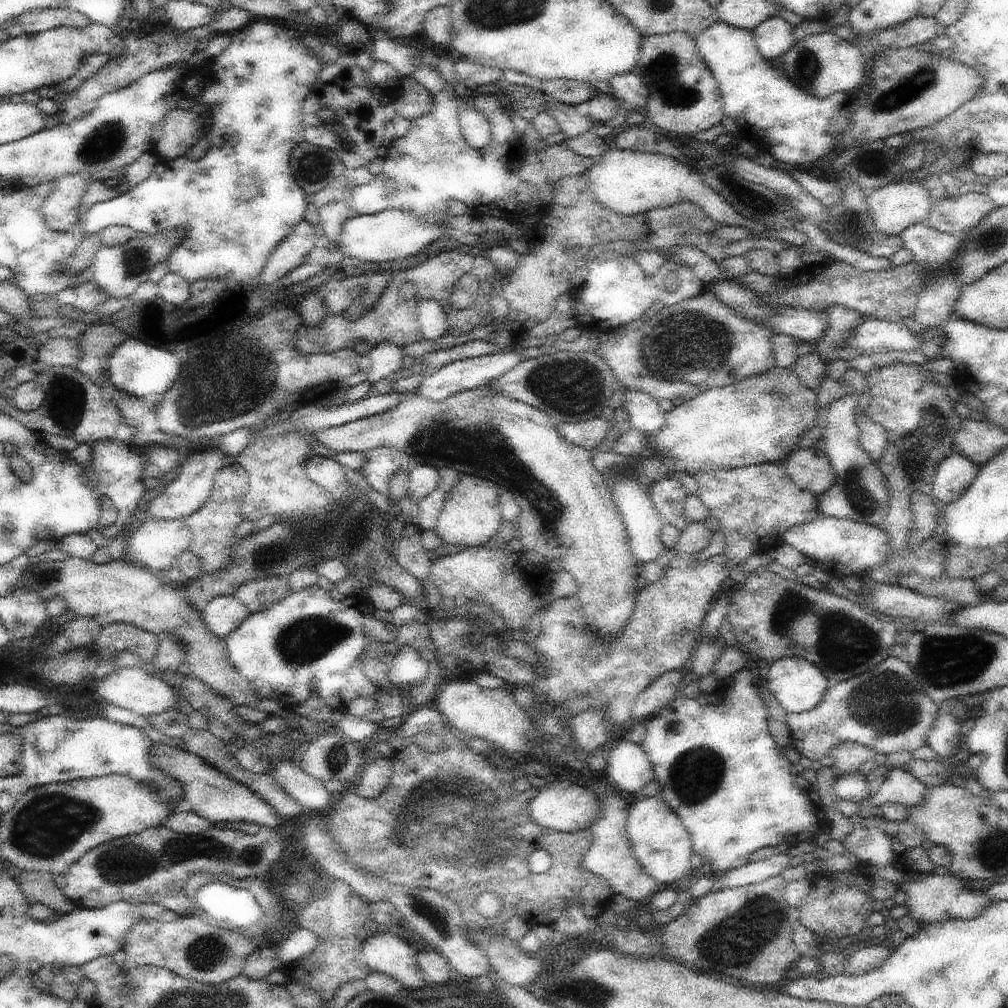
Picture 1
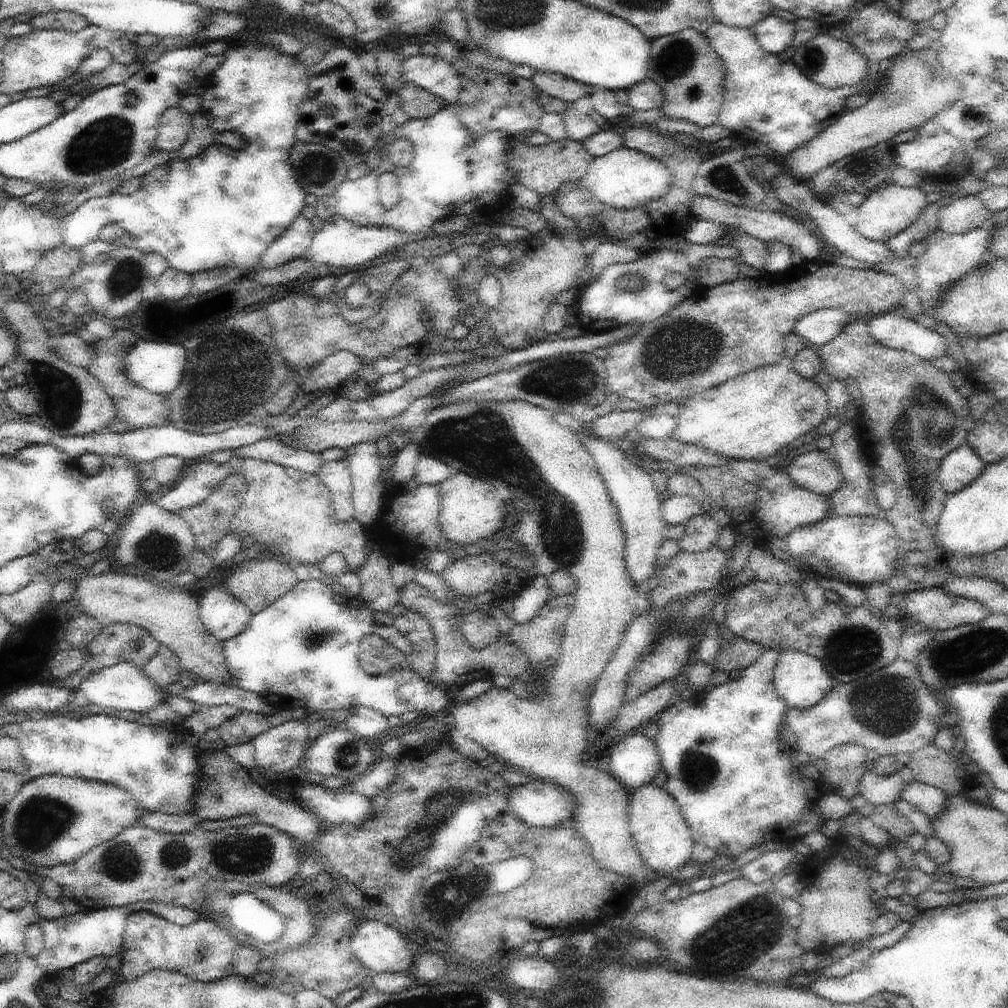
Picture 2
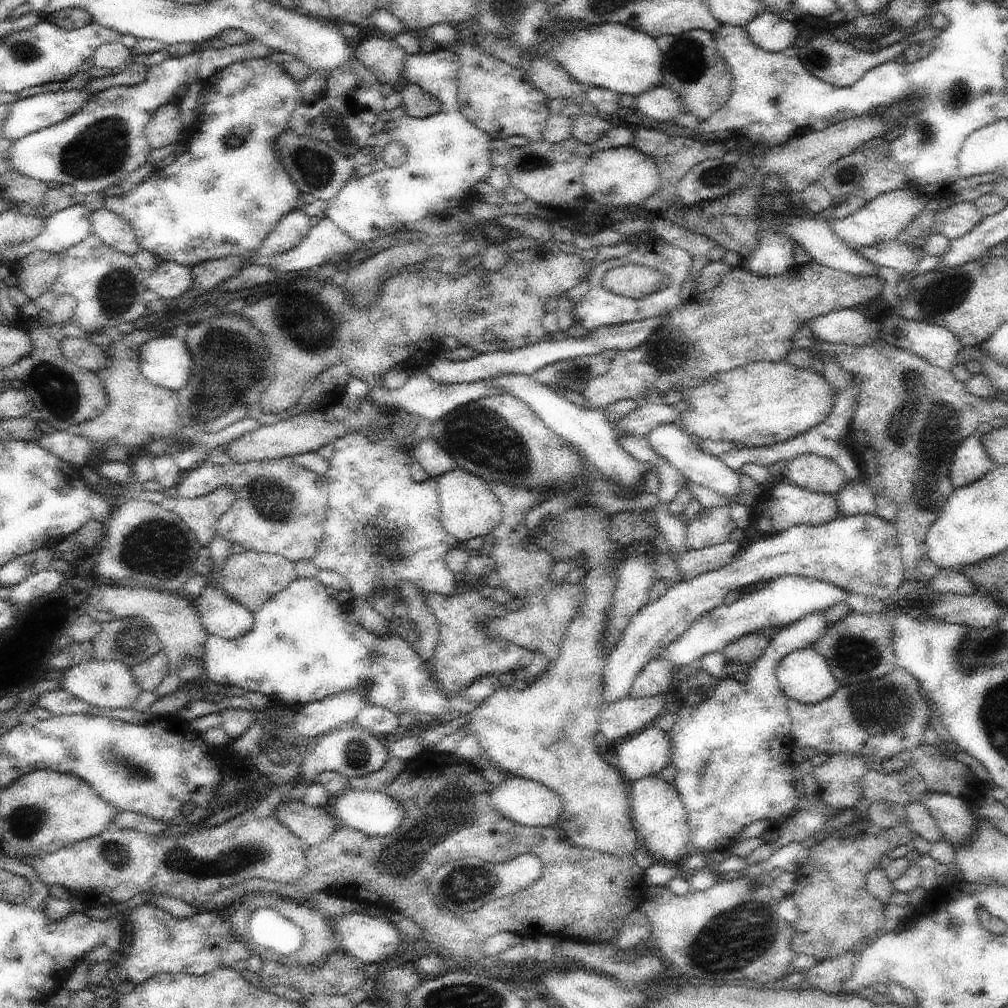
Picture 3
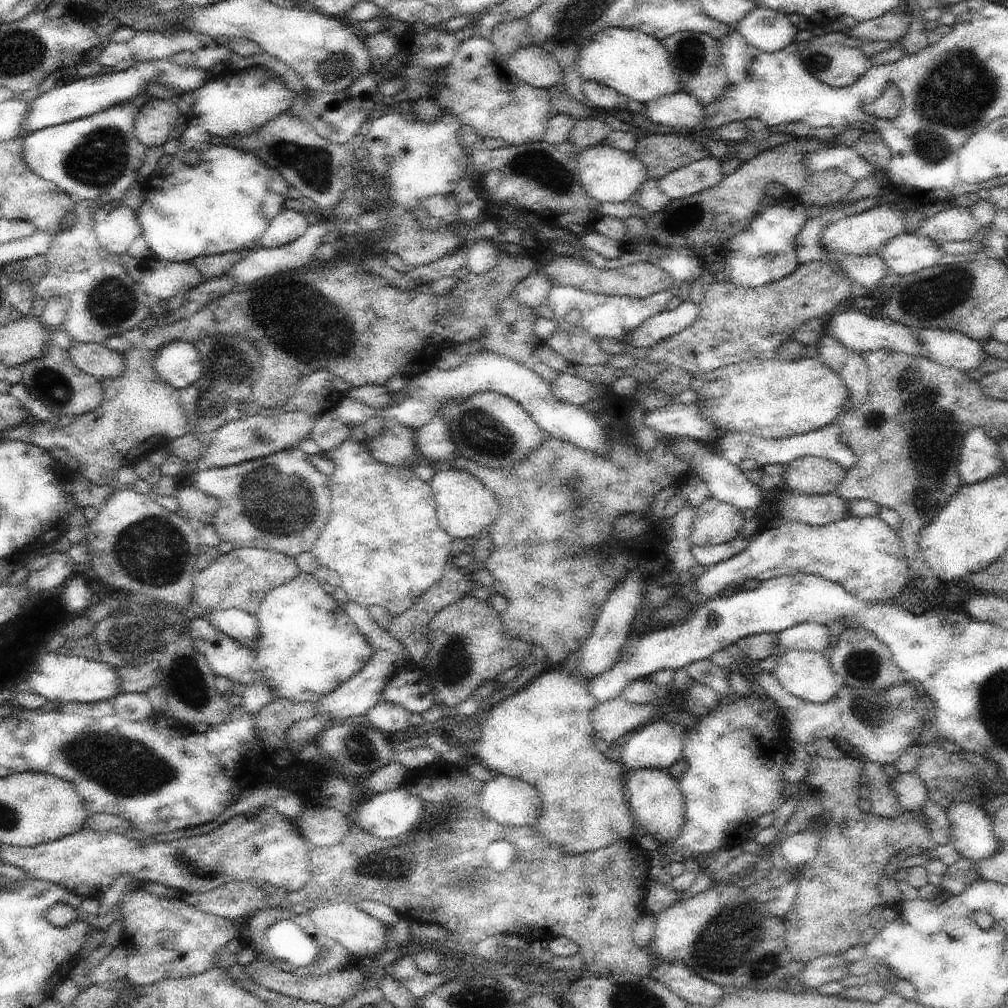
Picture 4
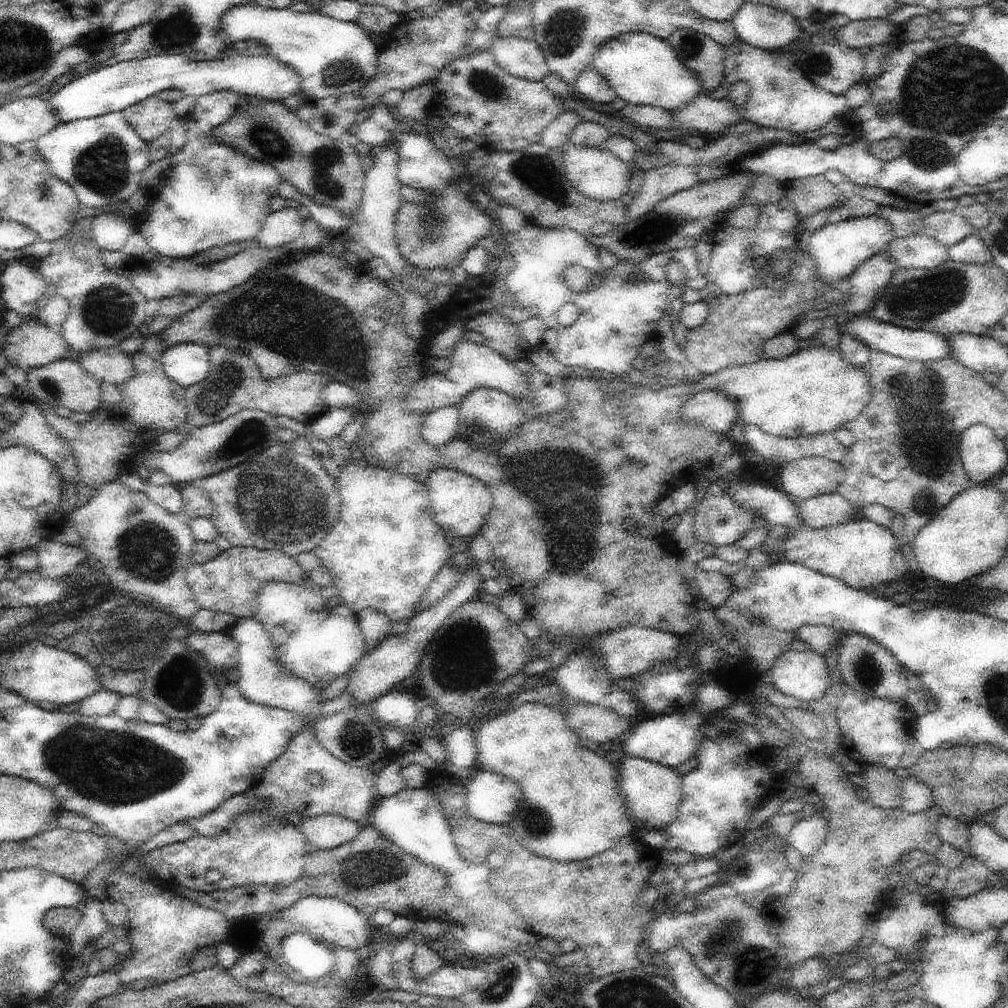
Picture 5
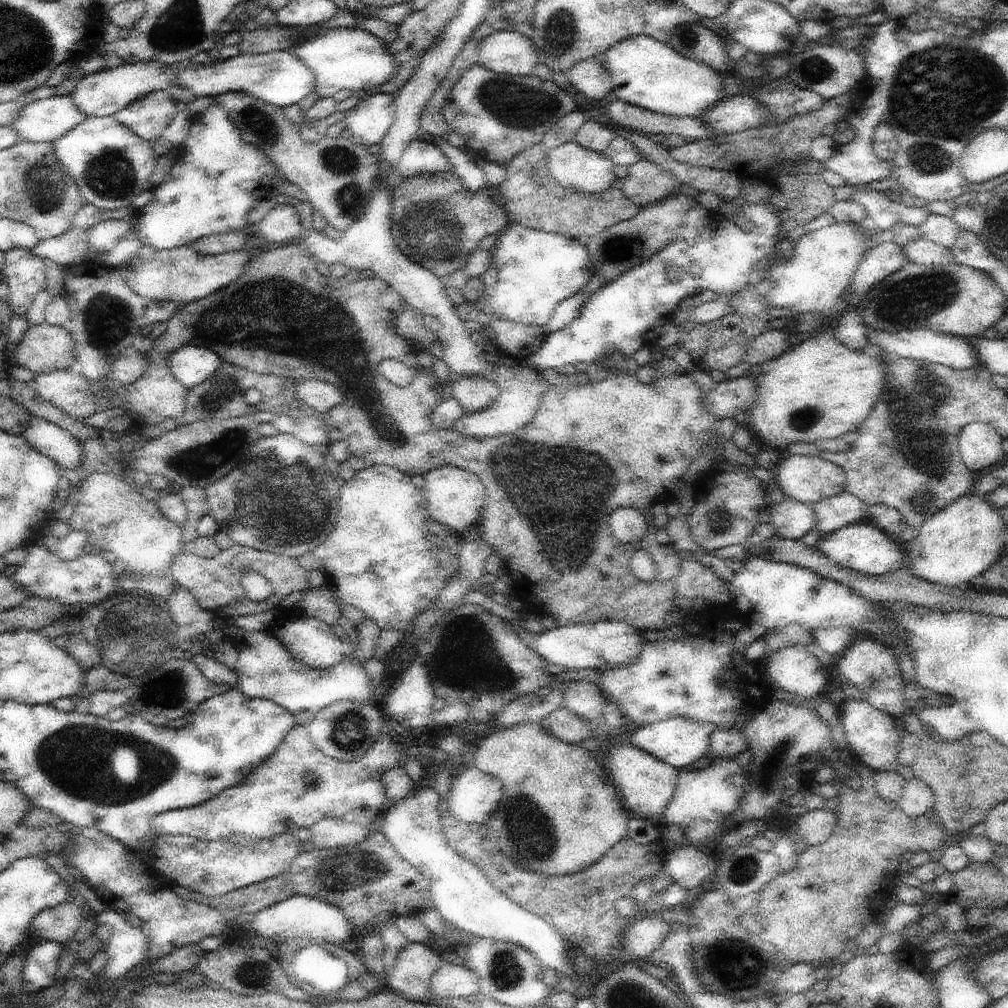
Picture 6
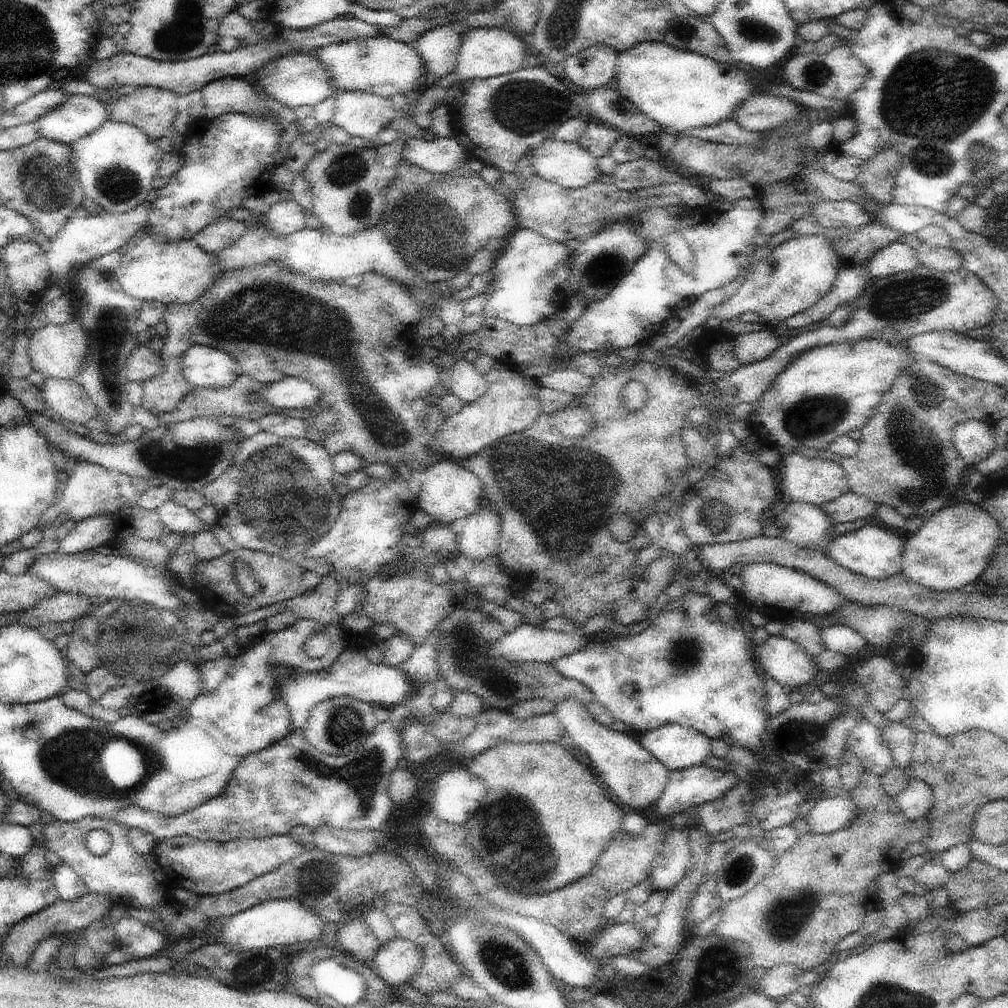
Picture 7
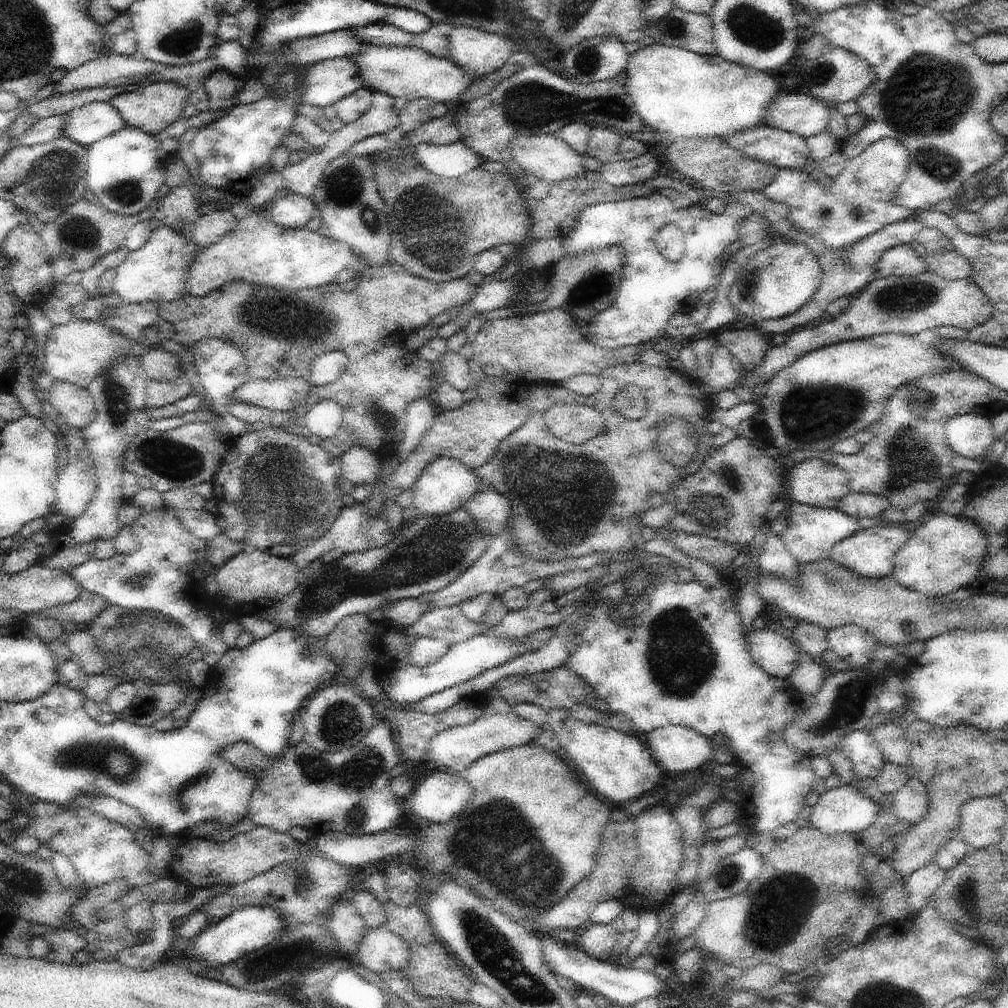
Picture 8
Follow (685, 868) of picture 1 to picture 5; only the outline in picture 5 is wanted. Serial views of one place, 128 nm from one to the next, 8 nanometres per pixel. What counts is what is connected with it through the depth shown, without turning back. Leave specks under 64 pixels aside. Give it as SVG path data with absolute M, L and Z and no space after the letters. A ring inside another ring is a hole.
M624 755L617 768L622 796L633 819L665 831L678 818L678 808L682 804L683 776L669 766L628 755Z

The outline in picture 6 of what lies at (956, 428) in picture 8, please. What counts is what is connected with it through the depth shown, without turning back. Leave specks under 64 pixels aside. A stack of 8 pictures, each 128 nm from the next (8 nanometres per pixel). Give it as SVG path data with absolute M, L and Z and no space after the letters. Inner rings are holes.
M983 421L967 424L958 434L959 453L972 472L980 472L1004 458L1003 438Z

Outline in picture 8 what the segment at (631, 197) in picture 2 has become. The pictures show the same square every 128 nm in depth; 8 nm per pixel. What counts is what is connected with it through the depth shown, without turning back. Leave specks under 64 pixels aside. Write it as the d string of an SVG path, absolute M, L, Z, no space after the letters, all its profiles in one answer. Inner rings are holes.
M539 134L538 136L514 136L509 140L509 148L515 162L524 170L525 174L533 175L538 179L545 180L549 184L555 181L576 180L584 176L587 172L582 161L582 157L559 137L553 134Z

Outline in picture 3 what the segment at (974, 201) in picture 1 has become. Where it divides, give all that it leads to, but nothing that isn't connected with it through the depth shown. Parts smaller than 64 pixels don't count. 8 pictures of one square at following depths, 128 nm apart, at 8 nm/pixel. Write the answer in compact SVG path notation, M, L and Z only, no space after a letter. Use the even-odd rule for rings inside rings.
M972 201L954 203L940 213L936 231L946 239L957 240L974 231L983 222Z

